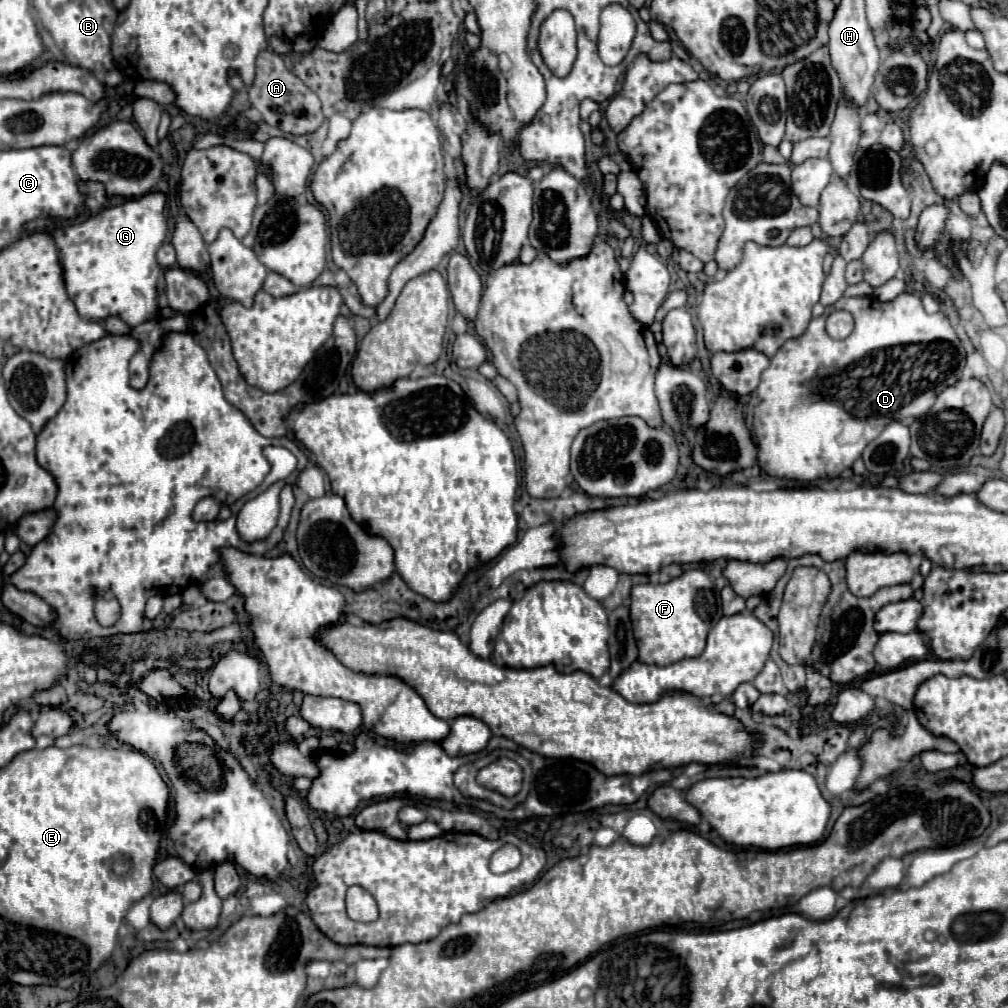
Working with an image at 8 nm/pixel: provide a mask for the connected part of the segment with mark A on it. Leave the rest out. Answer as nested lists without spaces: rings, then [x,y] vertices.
[[[265,50],[257,56],[257,74],[255,74],[253,86],[249,88],[249,104],[261,112],[263,122],[267,122],[269,126],[281,128],[283,132],[289,132],[289,134],[313,132],[325,120],[325,116],[321,112],[319,96],[313,90],[309,90],[285,66],[285,62],[281,60],[279,54],[275,54],[271,50]]]

